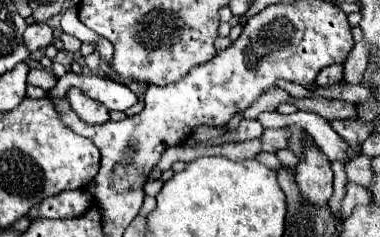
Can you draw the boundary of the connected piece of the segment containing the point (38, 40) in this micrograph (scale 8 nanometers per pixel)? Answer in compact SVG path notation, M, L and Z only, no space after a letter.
M44 22L28 24L28 28L24 32L24 44L28 44L30 52L46 48L48 44L52 44L52 38L54 38L54 30Z

